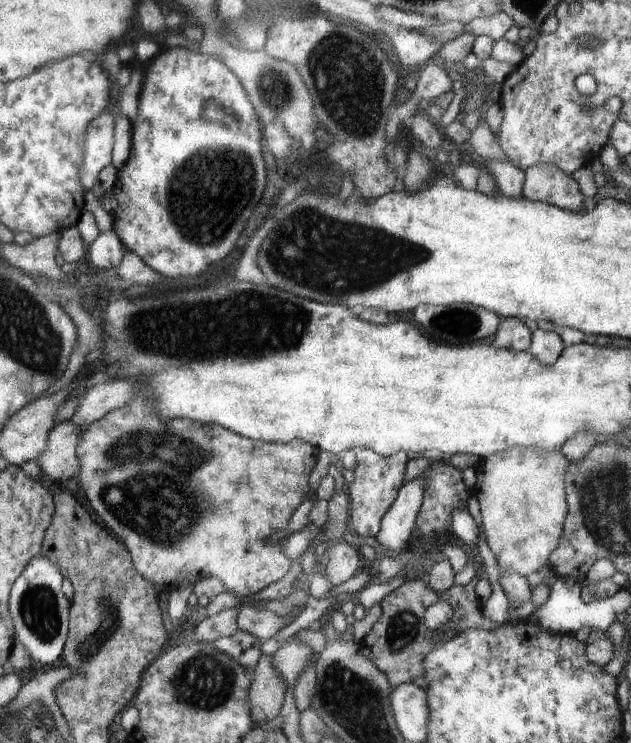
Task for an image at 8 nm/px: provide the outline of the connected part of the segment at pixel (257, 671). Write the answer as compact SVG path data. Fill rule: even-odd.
M264 654L252 670L251 680L253 682L249 689L250 718L256 726L281 714L287 684L273 667L272 656Z

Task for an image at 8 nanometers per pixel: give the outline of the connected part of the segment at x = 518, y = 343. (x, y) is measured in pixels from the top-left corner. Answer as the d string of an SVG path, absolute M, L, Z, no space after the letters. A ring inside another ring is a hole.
M501 318L492 345L500 350L518 352L530 350L532 332L517 318Z

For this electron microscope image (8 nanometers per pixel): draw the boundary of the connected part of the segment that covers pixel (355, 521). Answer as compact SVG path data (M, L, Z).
M356 448L353 450L356 455L356 468L354 482L350 486L345 485L350 498L348 526L353 533L363 537L375 537L380 532L380 522L384 514L390 510L390 506L396 500L398 491L406 476L407 452L400 451L390 457L380 456L370 449Z

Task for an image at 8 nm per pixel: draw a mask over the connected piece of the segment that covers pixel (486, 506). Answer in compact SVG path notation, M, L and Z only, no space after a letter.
M512 448L491 454L480 463L477 483L470 489L470 494L476 497L480 504L480 528L500 567L500 576L502 572L514 572L526 578L530 573L548 566L550 553L560 544L560 536L569 511L564 488L564 474L568 463L562 456L561 448L554 448L552 452Z

